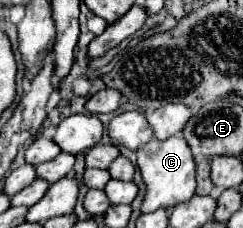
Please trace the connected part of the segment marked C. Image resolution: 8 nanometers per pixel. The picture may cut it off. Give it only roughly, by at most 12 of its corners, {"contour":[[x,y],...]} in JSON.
{"contour":[[181,136],[137,150],[143,212],[195,194],[195,158]]}

